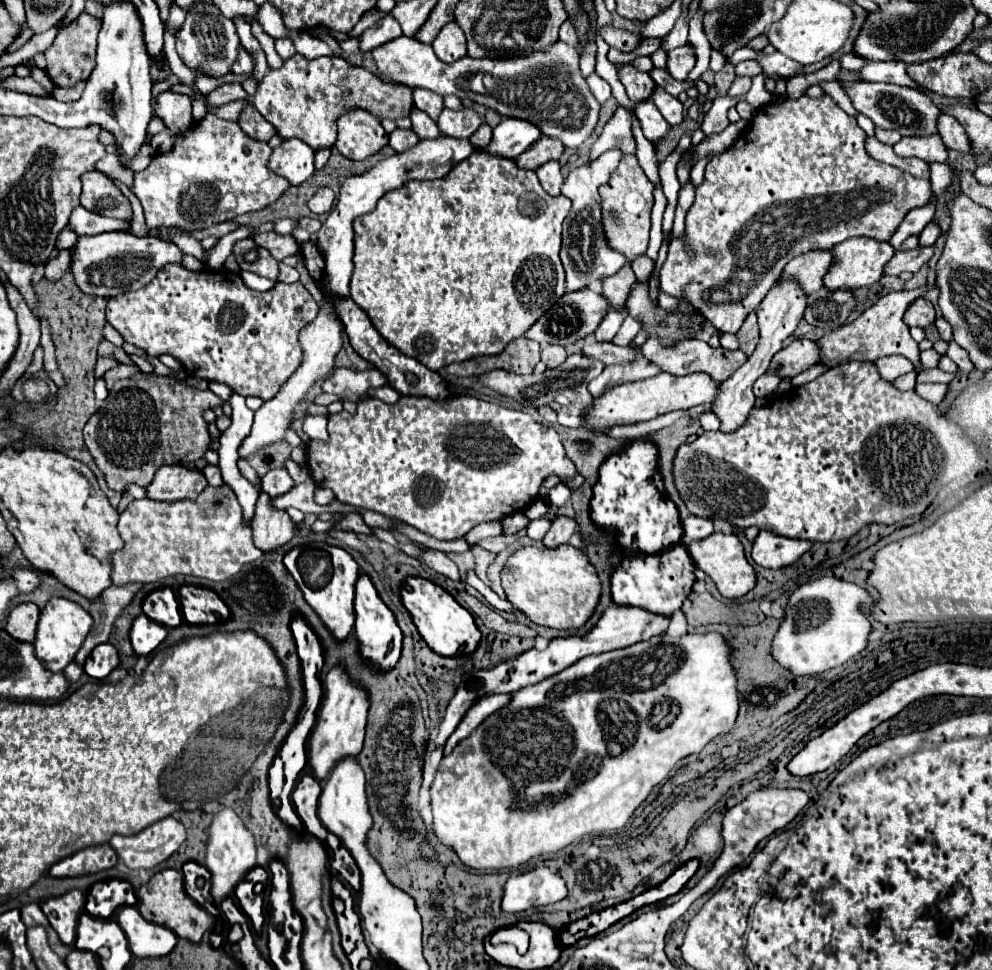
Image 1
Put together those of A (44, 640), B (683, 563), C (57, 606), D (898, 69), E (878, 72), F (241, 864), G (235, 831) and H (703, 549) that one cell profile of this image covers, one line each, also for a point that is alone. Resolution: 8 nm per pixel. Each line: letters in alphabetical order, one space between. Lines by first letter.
A C
B
D E
F G
H

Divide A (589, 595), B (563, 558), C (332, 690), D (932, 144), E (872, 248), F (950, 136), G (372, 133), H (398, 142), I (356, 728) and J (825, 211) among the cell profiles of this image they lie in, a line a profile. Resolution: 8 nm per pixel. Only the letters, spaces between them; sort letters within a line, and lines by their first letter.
A B
C I
D
E
F
G
H
J

